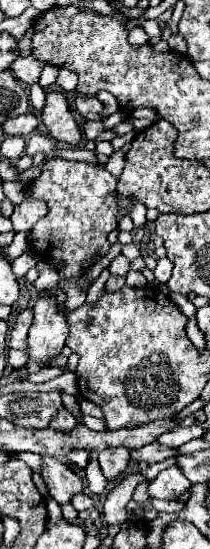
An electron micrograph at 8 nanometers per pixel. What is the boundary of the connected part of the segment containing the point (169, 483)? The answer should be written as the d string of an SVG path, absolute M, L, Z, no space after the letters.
M172 465L164 471L158 473L158 477L154 481L150 481L148 493L150 497L160 497L160 499L178 499L180 493L190 489L190 481L186 479L186 475L182 473L182 469L178 465Z

